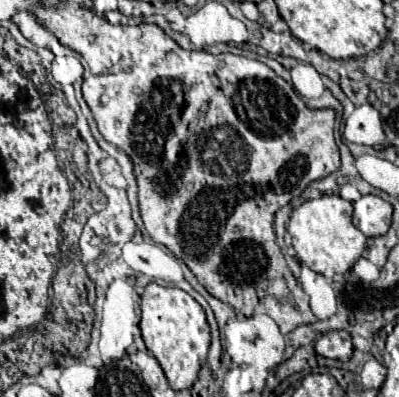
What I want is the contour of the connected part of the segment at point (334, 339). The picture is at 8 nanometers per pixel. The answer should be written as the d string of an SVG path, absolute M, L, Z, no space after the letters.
M329 331L323 333L317 343L315 351L321 357L327 359L337 359L337 361L349 361L353 355L353 343L351 343L351 333L349 331Z

